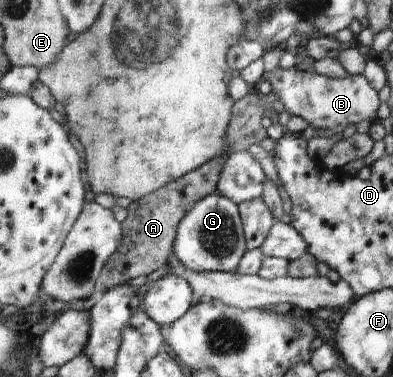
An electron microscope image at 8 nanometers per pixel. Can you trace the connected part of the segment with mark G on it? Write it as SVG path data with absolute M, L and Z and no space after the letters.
M219 192L202 199L180 223L175 255L187 269L200 273L236 273L244 253L248 251L247 238L239 215L237 203Z

